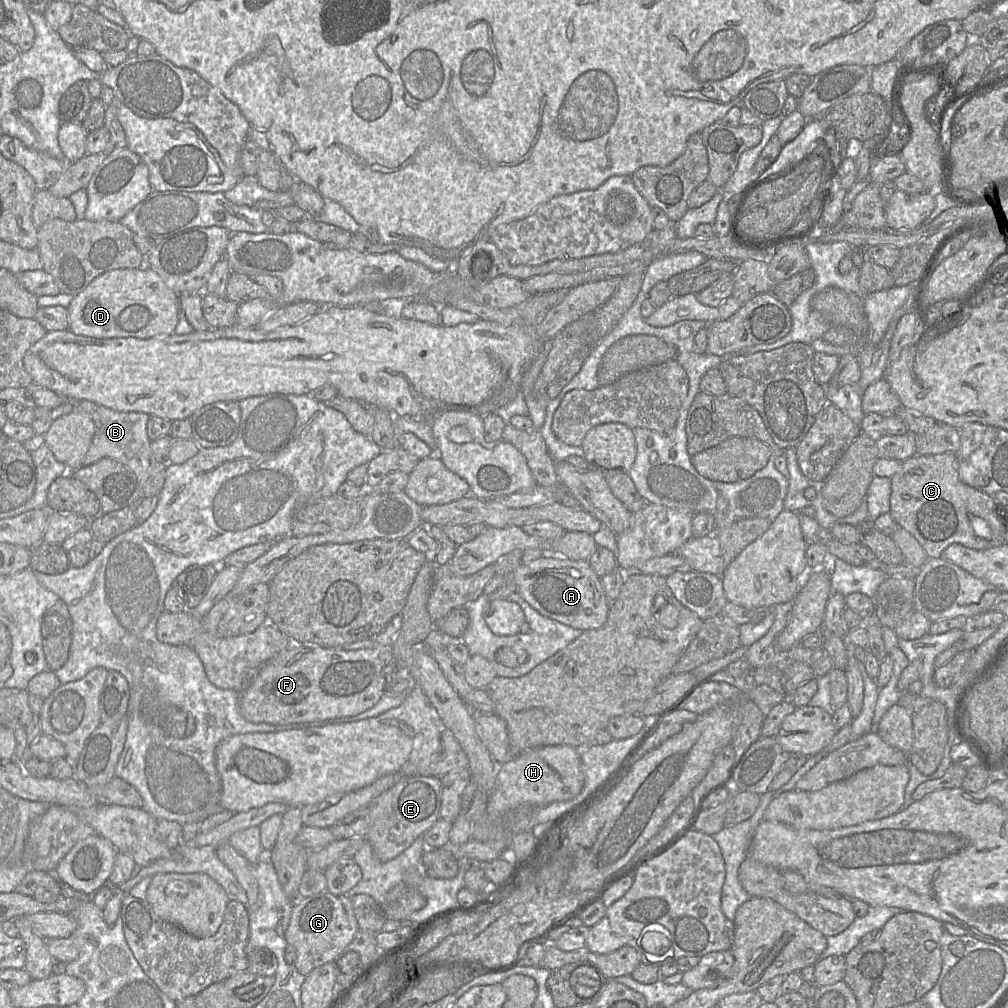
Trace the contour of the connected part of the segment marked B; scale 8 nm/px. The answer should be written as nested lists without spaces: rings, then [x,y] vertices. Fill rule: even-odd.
[[[82,400],[76,406],[92,417],[95,434],[84,458],[83,466],[89,466],[102,458],[115,459],[136,475],[144,497],[159,495],[165,481],[167,463],[158,461],[151,450],[147,434],[149,415],[143,412],[119,412],[89,400]]]

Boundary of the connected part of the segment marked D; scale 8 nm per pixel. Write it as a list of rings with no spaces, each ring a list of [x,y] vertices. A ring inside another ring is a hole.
[[[149,267],[123,268],[107,271],[76,296],[67,307],[69,328],[74,334],[94,338],[136,337],[149,339],[174,334],[181,312],[179,295],[169,288],[162,277]]]

